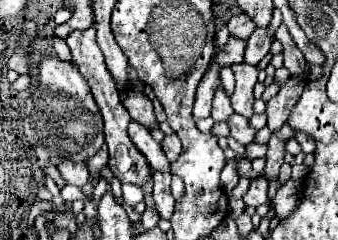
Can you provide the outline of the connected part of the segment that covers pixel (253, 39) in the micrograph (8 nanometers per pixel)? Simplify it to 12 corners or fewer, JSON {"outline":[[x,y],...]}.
{"outline":[[257,28],[247,38],[245,62],[257,66],[269,54],[273,36]]}

